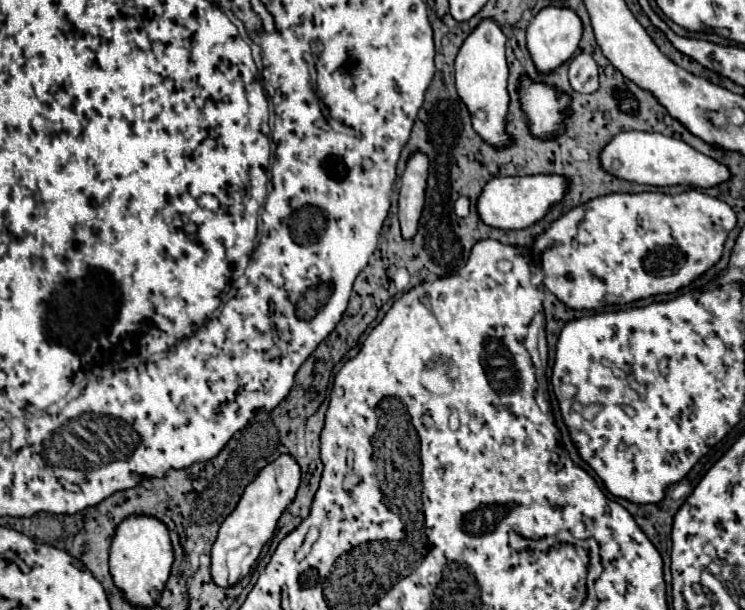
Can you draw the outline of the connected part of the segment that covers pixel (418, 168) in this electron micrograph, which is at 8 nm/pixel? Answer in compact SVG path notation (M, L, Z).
M417 152L407 162L407 168L401 178L399 220L401 220L401 232L405 238L411 238L417 232L419 216L423 210L425 186L427 186L427 166L429 166L427 156Z

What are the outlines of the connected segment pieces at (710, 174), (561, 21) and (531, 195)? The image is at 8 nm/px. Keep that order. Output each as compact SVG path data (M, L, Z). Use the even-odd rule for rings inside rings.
M623 132L611 138L611 142L599 154L601 168L617 178L647 184L647 186L697 186L711 188L729 178L725 164L715 162L713 158L697 152L689 144L657 134L657 132Z
M547 6L543 8L529 24L527 28L527 50L531 54L531 60L537 68L539 74L547 76L561 64L565 64L577 50L579 40L581 40L581 20L579 16L569 10L569 8L559 8L559 6Z
M507 176L507 178L491 178L487 186L483 186L479 200L477 200L477 214L479 218L493 228L501 230L519 230L535 224L547 214L547 208L559 202L565 194L567 180L563 176Z

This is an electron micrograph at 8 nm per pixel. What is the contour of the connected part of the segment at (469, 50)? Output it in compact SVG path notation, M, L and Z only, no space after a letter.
M483 20L467 36L455 58L455 86L457 94L469 108L475 132L489 146L495 146L495 150L511 146L511 136L507 134L507 114L509 114L507 78L509 78L509 68L505 60L505 36L493 20Z

